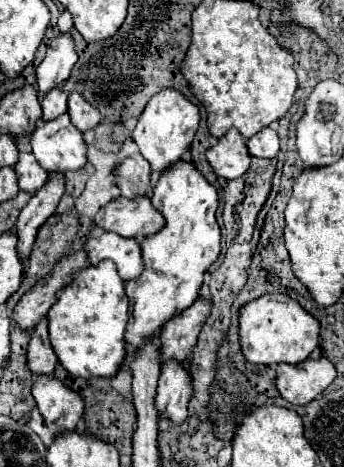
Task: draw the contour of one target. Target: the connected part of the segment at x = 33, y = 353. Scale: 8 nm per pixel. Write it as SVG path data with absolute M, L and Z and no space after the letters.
M42 319L34 329L28 345L28 369L32 371L32 375L52 375L56 361L58 359L54 357L52 345L48 341L46 319Z

